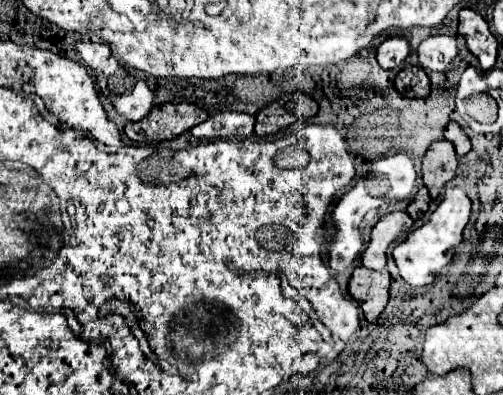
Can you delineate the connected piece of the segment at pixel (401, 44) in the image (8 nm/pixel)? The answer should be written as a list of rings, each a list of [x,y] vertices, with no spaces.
[[[388,38],[376,50],[376,60],[384,70],[396,68],[410,52],[410,44],[404,38]]]

